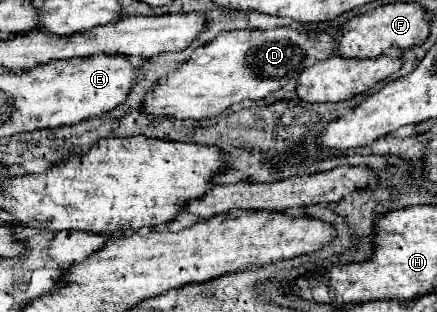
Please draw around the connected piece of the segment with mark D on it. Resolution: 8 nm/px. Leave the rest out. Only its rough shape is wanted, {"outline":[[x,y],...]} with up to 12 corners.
{"outline":[[229,31],[145,111],[211,119],[337,53],[329,33]]}

